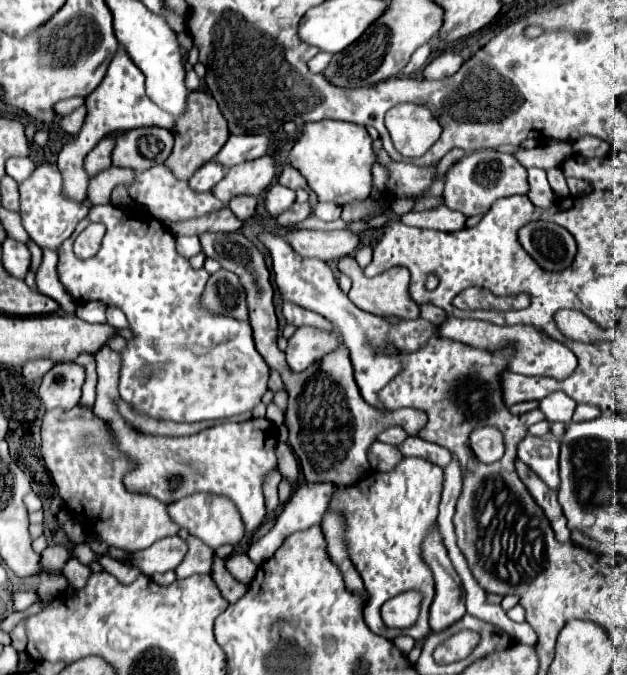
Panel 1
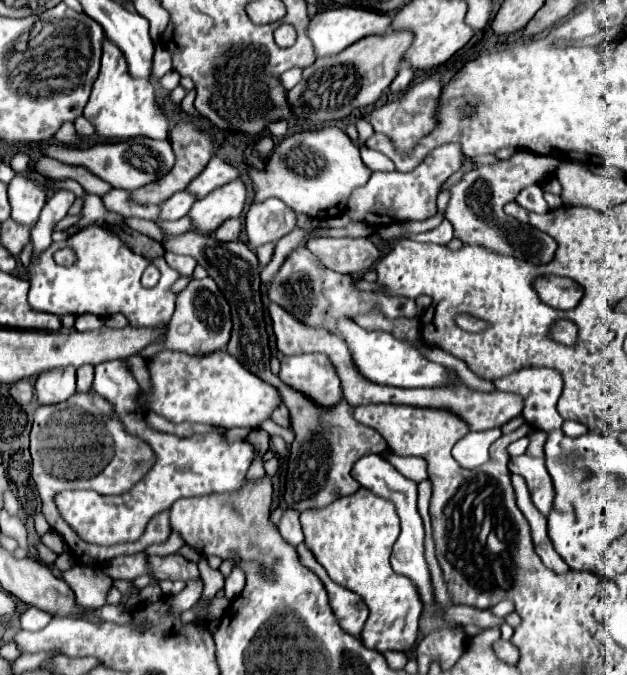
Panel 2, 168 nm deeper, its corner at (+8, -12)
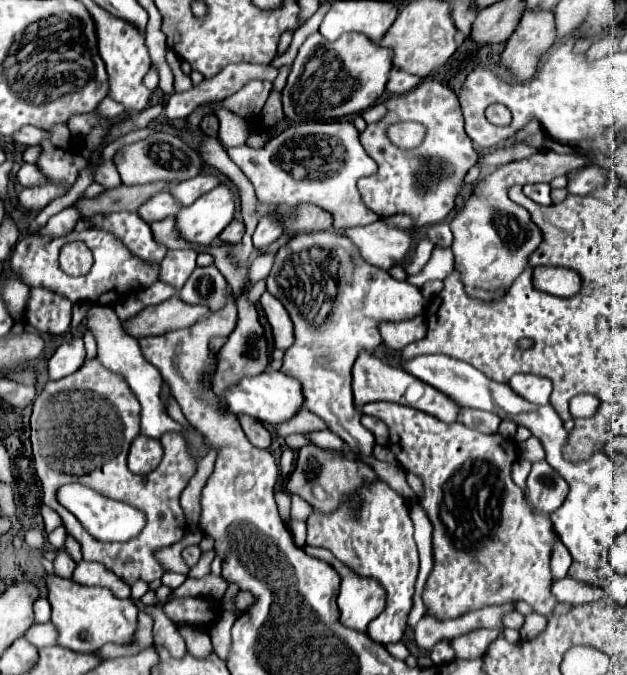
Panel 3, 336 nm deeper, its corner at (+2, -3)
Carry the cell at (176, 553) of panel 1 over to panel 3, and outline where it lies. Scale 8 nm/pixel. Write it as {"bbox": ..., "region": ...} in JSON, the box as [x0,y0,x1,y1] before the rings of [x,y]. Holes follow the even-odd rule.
{"bbox":[182,545,200,567],"region":[[[190,545],[190,547],[186,547],[184,551],[182,551],[182,557],[184,557],[184,561],[186,561],[186,565],[188,567],[192,567],[192,565],[196,565],[198,563],[198,559],[200,559],[200,547],[198,545]]]}

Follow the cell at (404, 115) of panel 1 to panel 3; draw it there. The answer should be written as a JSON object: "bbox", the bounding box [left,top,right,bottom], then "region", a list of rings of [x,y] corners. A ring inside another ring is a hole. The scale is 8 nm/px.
{"bbox":[358,79,478,227],"region":[[[424,79],[410,93],[390,97],[386,101],[386,107],[388,107],[388,115],[378,123],[368,125],[366,131],[360,135],[360,143],[364,145],[366,153],[370,153],[378,163],[378,171],[374,175],[362,177],[358,181],[358,189],[362,193],[366,207],[372,209],[382,219],[392,217],[392,215],[410,215],[414,225],[418,225],[418,227],[444,221],[446,215],[454,209],[456,195],[464,183],[468,169],[478,161],[474,145],[464,131],[464,119],[462,119],[458,97],[448,87],[444,87],[442,83],[438,83],[434,79]],[[396,121],[420,121],[426,127],[426,139],[416,149],[410,149],[410,151],[402,151],[402,149],[394,147],[394,143],[390,143],[390,139],[386,135],[386,127],[390,123],[396,123]]]}

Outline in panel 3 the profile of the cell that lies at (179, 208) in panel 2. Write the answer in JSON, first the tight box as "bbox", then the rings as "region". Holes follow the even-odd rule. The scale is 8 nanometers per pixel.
{"bbox":[136,191,180,223],"region":[[[160,191],[158,195],[150,197],[136,213],[138,213],[146,223],[152,223],[152,221],[158,221],[158,219],[174,217],[178,211],[180,211],[180,209],[178,209],[176,199],[174,199],[168,191]]]}

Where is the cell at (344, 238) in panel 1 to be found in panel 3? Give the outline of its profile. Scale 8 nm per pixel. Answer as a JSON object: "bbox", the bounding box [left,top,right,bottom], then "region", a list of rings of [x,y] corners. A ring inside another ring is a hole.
{"bbox":[346,219,412,269],"region":[[[384,219],[372,225],[346,229],[346,235],[368,263],[382,269],[392,269],[394,265],[404,263],[412,247],[412,231],[388,225]]]}

